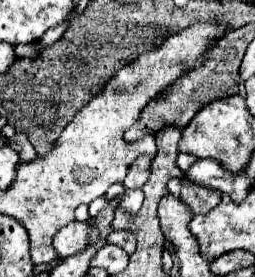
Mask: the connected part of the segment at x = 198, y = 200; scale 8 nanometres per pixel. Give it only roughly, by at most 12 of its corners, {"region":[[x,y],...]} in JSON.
{"region":[[180,177],[182,201],[194,215],[210,211],[222,191]]}

